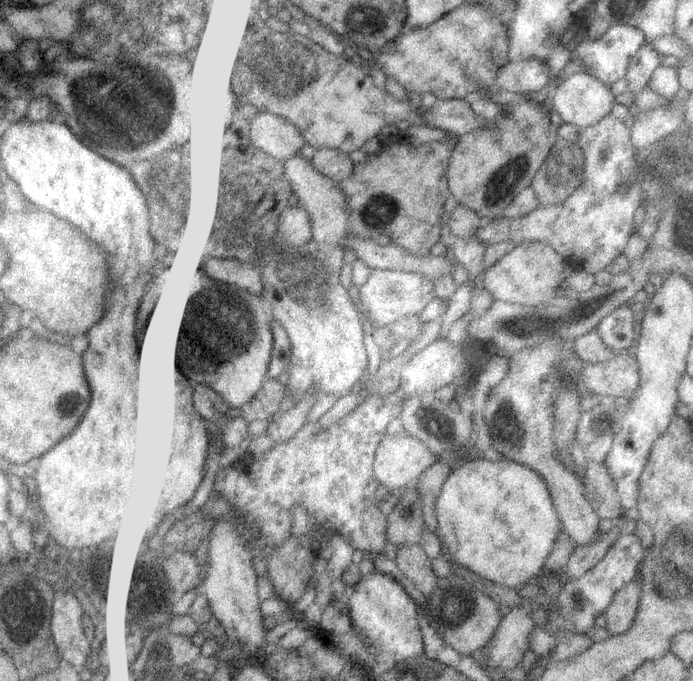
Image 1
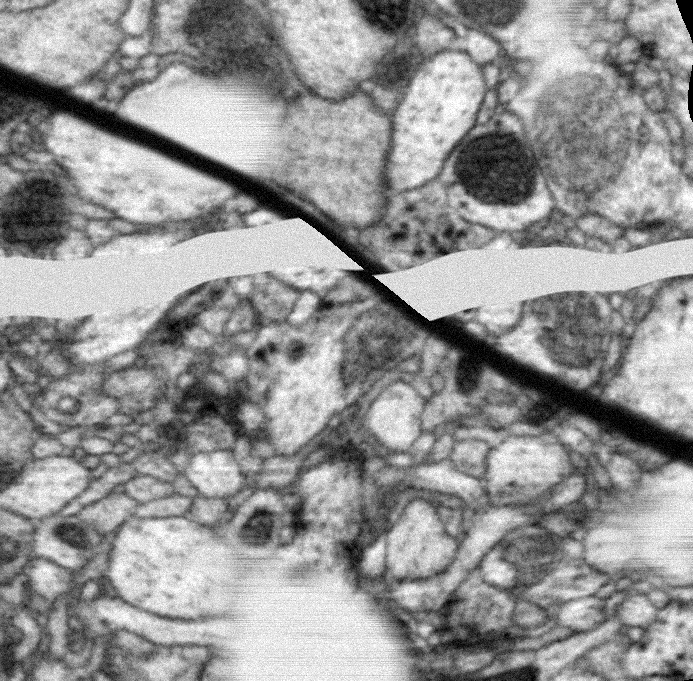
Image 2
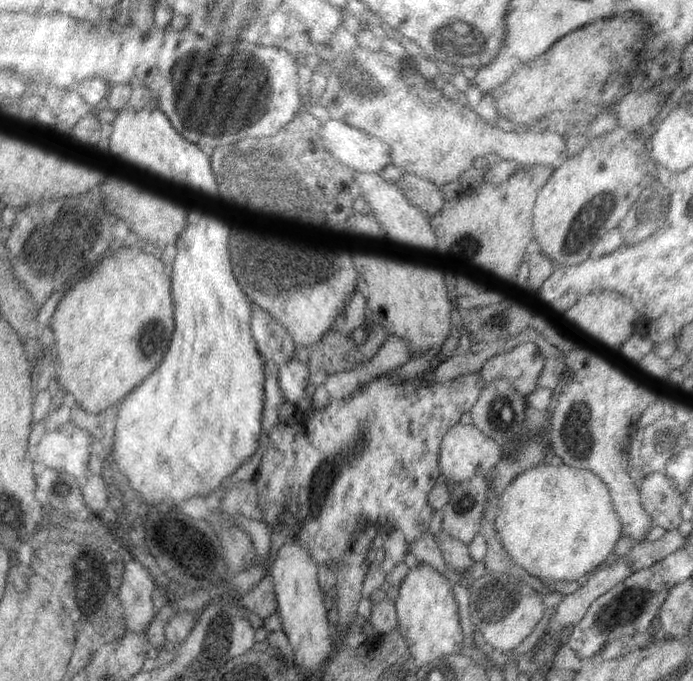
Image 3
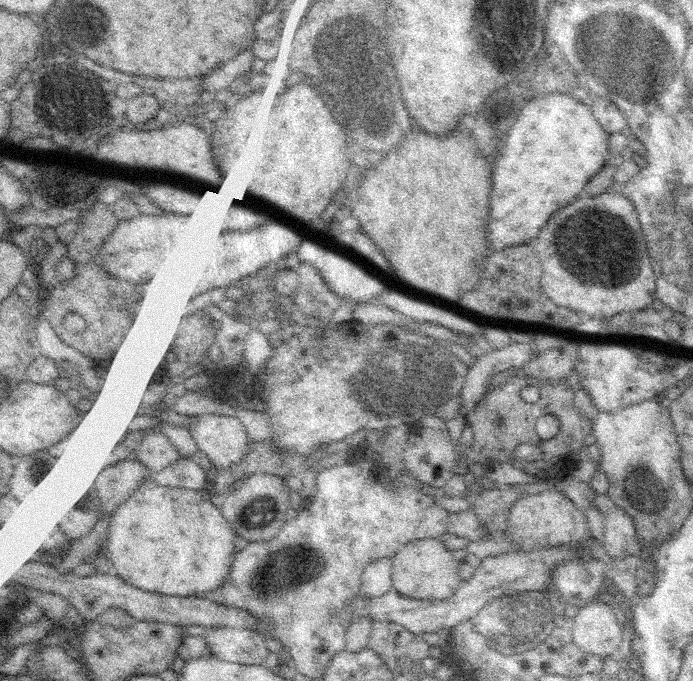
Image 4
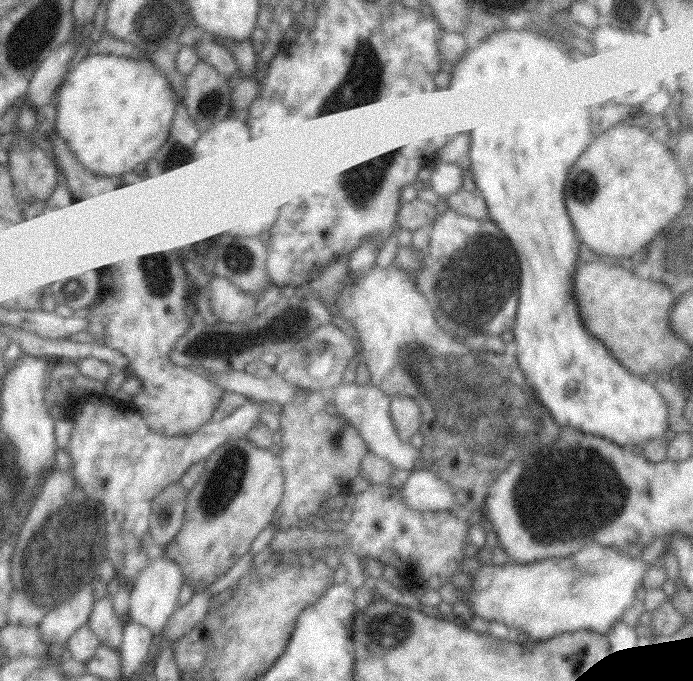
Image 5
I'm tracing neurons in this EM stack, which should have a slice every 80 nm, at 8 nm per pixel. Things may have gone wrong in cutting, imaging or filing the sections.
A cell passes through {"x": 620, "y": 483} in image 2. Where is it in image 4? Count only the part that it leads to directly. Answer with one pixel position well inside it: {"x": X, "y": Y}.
{"x": 619, "y": 539}

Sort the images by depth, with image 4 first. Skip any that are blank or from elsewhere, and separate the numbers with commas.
4, 2, 1, 3, 5

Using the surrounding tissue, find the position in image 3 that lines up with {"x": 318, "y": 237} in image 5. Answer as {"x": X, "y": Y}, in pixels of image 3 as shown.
{"x": 427, "y": 388}

